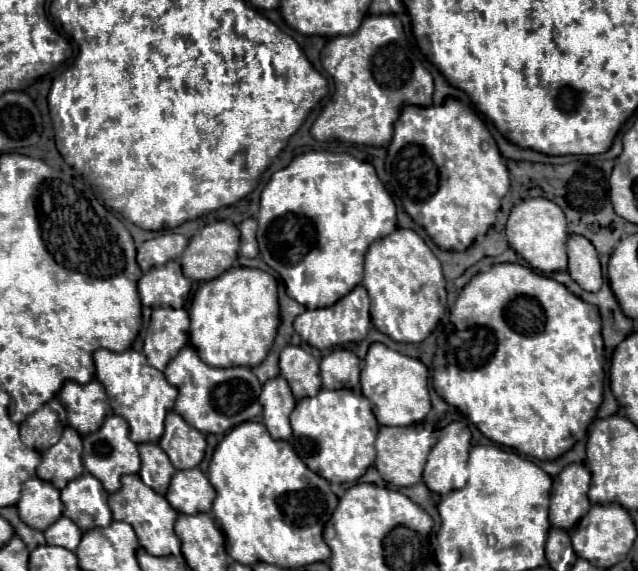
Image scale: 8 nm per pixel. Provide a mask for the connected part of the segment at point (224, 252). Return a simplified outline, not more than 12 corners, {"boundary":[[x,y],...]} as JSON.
{"boundary":[[205,225],[181,255],[183,273],[211,281],[237,261],[239,229]]}

